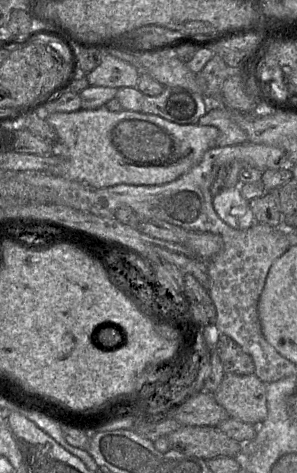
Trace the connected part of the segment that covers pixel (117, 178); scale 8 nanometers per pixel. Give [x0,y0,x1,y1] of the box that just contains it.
[44,106,218,188]

